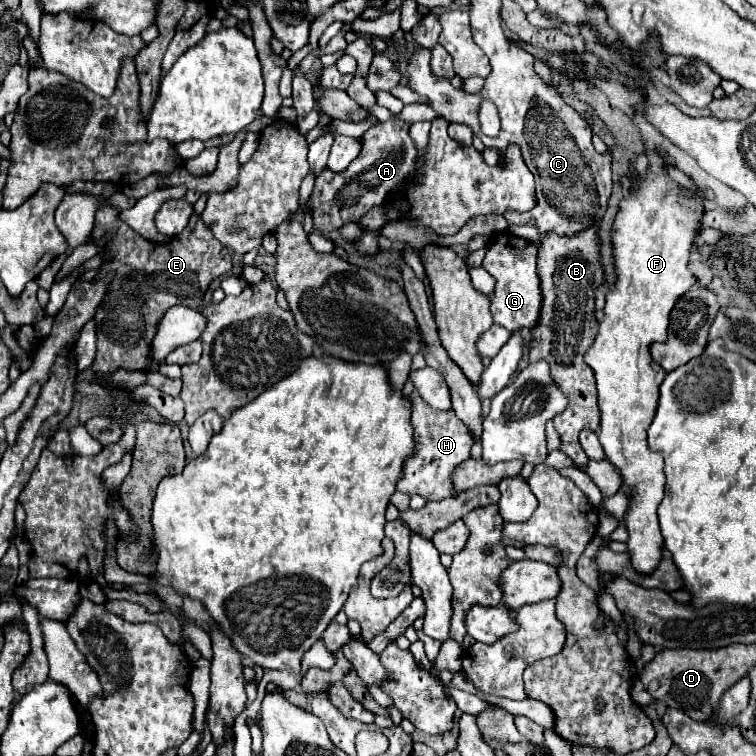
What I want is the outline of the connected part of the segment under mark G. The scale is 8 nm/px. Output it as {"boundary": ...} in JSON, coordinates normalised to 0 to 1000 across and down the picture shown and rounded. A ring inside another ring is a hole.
{"boundary":[[[675,307],[653,310],[646,320],[646,360],[656,368],[651,418],[656,429],[675,439],[685,434],[704,434],[714,415],[714,370],[709,362],[709,336],[709,323]]]}

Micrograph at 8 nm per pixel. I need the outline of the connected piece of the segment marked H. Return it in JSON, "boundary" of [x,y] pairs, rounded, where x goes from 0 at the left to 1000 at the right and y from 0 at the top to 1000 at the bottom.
{"boundary":[[[556,524],[545,529],[545,563],[548,563],[548,598],[545,614],[532,614],[532,632],[524,638],[524,648],[537,653],[558,653],[569,661],[582,661],[601,656],[595,640],[595,624],[614,608],[622,606],[622,593],[627,587],[624,574],[603,553],[601,542],[574,542]]]}

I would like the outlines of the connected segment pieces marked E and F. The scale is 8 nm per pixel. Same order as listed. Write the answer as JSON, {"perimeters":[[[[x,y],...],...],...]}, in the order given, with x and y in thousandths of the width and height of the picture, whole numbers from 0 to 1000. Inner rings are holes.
{"perimeters":[[[[98,238],[95,243],[87,246],[90,257],[114,257],[114,259],[127,259],[132,272],[127,278],[127,294],[124,294],[124,307],[122,307],[122,317],[135,317],[140,310],[151,307],[151,312],[138,323],[135,333],[135,352],[132,360],[127,365],[138,368],[138,365],[148,365],[146,370],[146,381],[143,389],[138,392],[135,402],[127,410],[127,442],[130,442],[130,466],[127,466],[127,476],[122,481],[122,487],[130,495],[143,495],[151,492],[153,487],[167,487],[167,489],[193,489],[196,487],[196,452],[201,452],[201,442],[206,439],[206,429],[209,423],[217,418],[217,413],[222,410],[222,405],[230,402],[241,402],[249,407],[262,407],[270,386],[275,381],[275,376],[299,362],[307,354],[307,339],[302,333],[302,328],[296,328],[280,310],[280,304],[275,304],[275,299],[265,291],[262,283],[254,283],[247,299],[233,313],[225,315],[217,323],[209,320],[196,320],[190,312],[185,312],[183,307],[177,307],[169,296],[164,296],[164,291],[159,291],[159,278],[151,275],[146,270],[148,257],[156,254],[153,243],[148,241],[111,241],[111,238]]],[[[857,228],[854,233],[844,233],[839,241],[836,259],[825,262],[820,267],[820,278],[815,283],[815,294],[810,299],[810,323],[812,323],[812,341],[815,341],[815,386],[804,386],[802,405],[799,405],[799,423],[794,426],[791,442],[786,455],[780,458],[778,468],[772,471],[775,481],[786,489],[788,508],[791,508],[791,532],[794,532],[794,587],[799,590],[802,606],[823,624],[825,646],[839,646],[839,656],[831,672],[831,680],[825,683],[831,696],[831,730],[836,733],[836,749],[847,754],[849,759],[862,757],[873,743],[873,725],[876,725],[876,706],[870,693],[870,667],[878,659],[878,611],[873,601],[857,595],[854,587],[854,569],[862,561],[862,553],[868,548],[868,532],[870,532],[870,513],[878,503],[878,489],[873,481],[868,481],[857,466],[857,458],[862,452],[878,452],[881,437],[884,437],[884,418],[892,407],[894,397],[907,389],[921,368],[910,357],[910,341],[913,341],[913,325],[918,320],[921,307],[926,304],[929,294],[926,286],[931,280],[929,265],[918,259],[918,267],[899,267],[899,257],[913,257],[905,251],[897,241],[892,241],[884,233]]]]}

